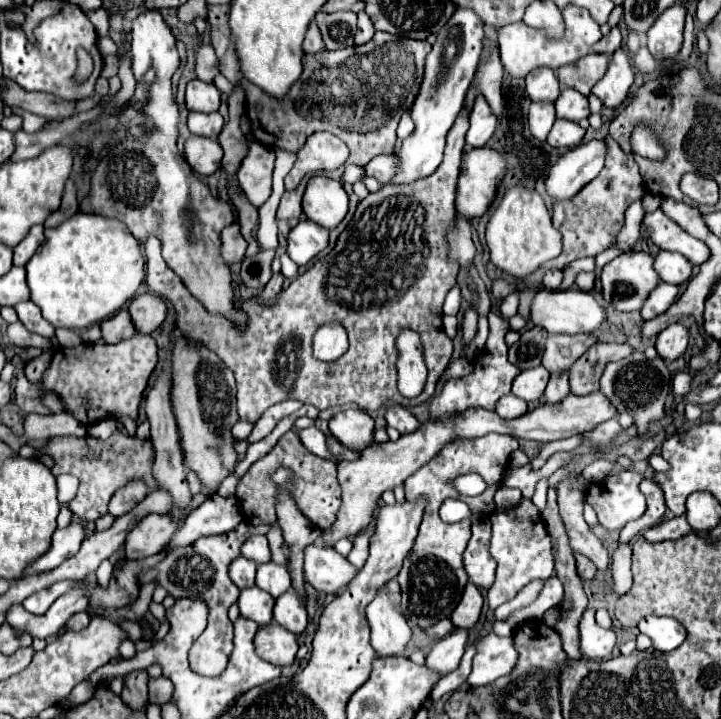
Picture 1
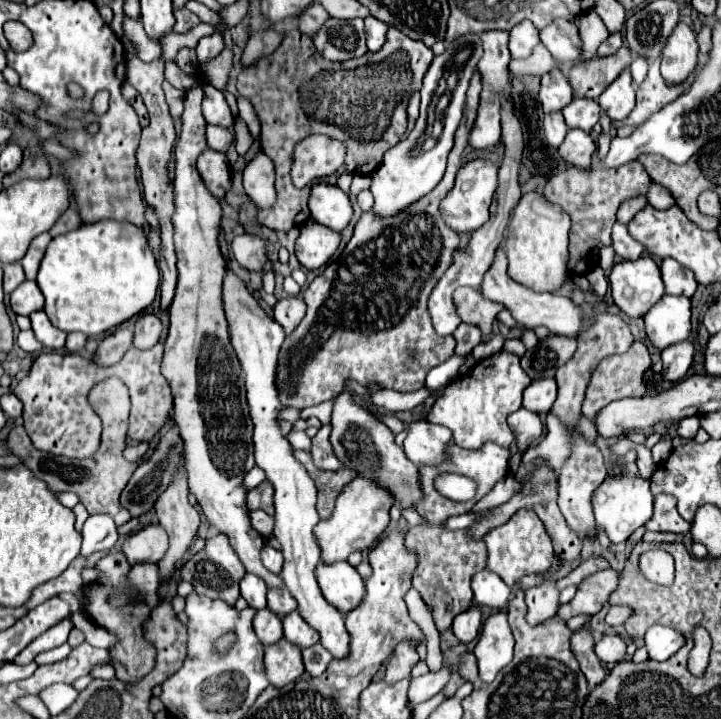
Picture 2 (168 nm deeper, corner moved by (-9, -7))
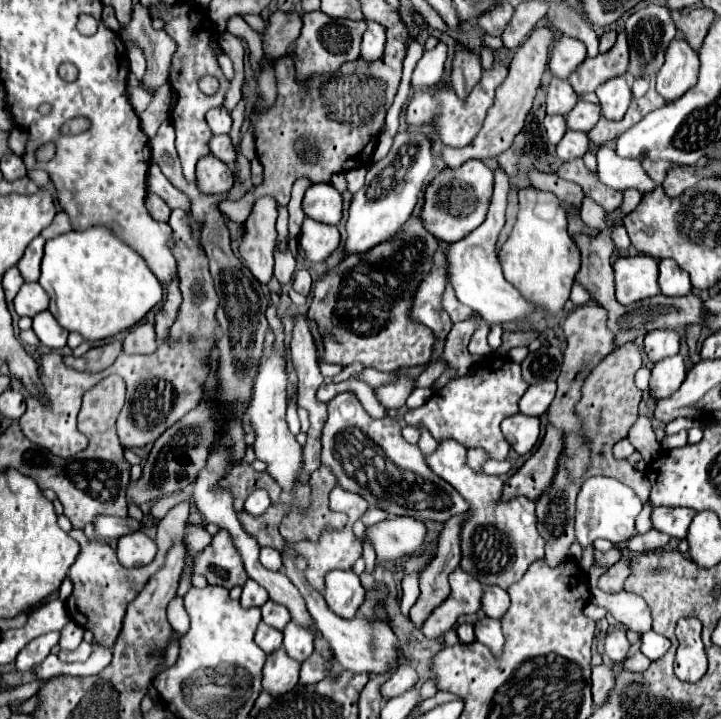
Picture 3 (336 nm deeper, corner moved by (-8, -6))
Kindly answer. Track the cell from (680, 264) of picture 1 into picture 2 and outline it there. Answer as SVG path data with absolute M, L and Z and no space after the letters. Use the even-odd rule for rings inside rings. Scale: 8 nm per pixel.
M673 258L663 260L661 274L665 278L665 294L685 296L685 298L691 298L695 294L697 282L695 282L693 272L689 268L681 266L679 262L675 262Z

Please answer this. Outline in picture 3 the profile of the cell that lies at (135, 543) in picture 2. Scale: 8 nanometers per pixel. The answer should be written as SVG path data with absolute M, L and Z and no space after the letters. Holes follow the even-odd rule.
M144 531L130 533L118 539L116 555L124 567L140 567L148 565L156 557L156 541L148 537Z

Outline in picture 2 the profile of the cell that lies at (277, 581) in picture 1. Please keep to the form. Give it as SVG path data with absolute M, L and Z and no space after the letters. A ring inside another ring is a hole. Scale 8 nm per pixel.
M269 590L267 592L267 608L281 618L293 610L297 610L297 602L289 590Z

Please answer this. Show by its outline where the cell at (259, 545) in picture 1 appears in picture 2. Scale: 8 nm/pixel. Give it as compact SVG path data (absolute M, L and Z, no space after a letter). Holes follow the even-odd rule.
M265 544L265 546L263 546L263 552L261 552L261 560L263 560L263 566L265 566L267 570L271 570L271 572L275 572L275 574L281 572L283 554L281 554L277 548Z

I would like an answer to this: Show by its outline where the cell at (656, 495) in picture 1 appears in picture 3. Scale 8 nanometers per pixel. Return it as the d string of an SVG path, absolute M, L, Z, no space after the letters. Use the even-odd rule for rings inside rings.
M652 507L652 527L670 537L684 539L690 527L690 521L696 513L690 509L672 509L672 507Z

